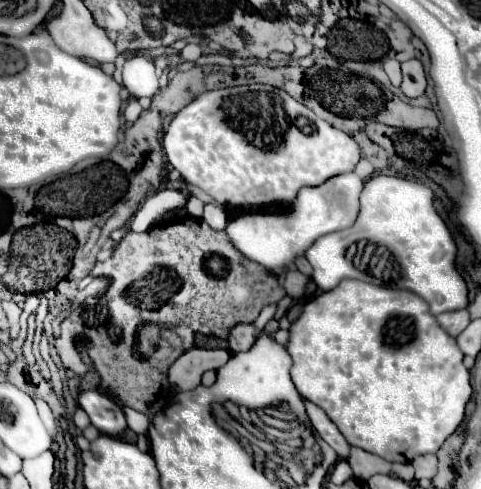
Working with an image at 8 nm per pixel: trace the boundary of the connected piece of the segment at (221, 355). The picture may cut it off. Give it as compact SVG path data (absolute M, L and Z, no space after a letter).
M193 347L185 351L169 369L169 383L179 391L193 391L201 383L201 375L209 369L217 371L229 361L229 351L225 349L199 349Z

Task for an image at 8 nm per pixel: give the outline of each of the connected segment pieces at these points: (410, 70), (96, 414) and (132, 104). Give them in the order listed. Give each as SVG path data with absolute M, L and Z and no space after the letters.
M419 59L405 61L405 63L401 63L401 71L403 71L401 91L411 99L421 97L427 89L427 75L425 75L425 69L423 69L421 61Z
M89 389L89 391L81 391L77 397L77 403L81 409L87 411L91 423L107 435L121 435L127 429L127 421L125 415L121 411L119 405L115 405L109 397L105 397L103 393Z
M129 97L127 99L127 105L125 105L125 111L123 111L123 117L125 117L125 121L129 121L129 123L135 123L137 121L137 117L141 115L141 105L139 105L139 99L133 99L133 97Z

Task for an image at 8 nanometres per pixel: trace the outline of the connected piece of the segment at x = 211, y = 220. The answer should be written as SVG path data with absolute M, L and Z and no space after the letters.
M205 205L205 213L203 213L203 219L211 225L211 227L223 227L223 223L227 221L227 213L223 207L217 207L217 205Z

